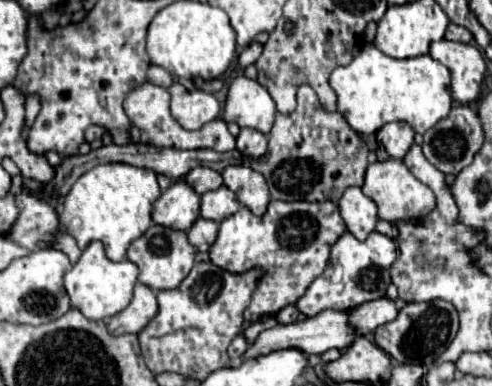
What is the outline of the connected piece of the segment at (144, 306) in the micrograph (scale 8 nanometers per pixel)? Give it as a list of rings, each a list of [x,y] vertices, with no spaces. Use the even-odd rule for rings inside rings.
[[[136,283],[132,303],[124,311],[110,317],[108,329],[114,335],[140,333],[154,319],[156,313],[158,313],[158,301],[156,301],[154,291],[142,283]]]

